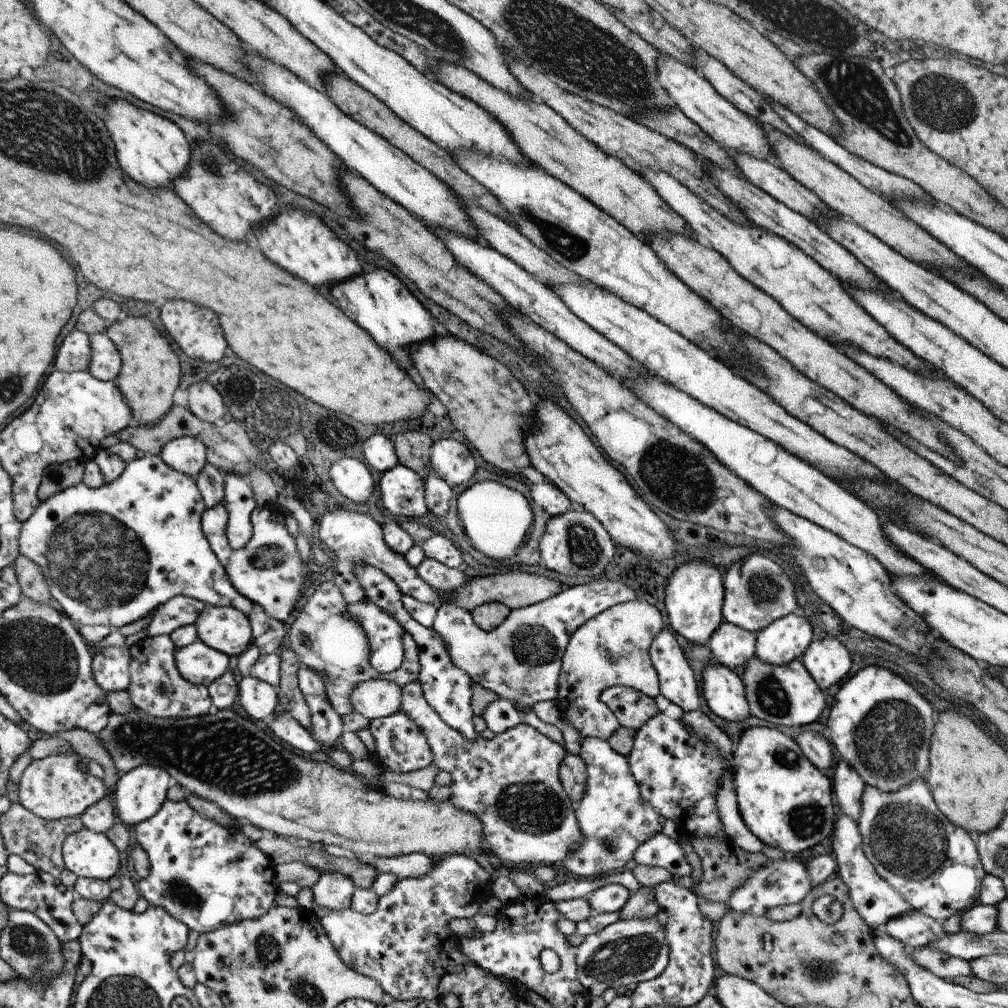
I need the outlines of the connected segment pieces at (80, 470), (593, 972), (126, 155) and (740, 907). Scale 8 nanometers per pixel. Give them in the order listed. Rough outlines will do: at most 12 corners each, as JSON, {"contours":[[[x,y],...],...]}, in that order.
{"contours":[[[83,462],[50,464],[42,474],[38,499],[82,483]],[[656,918],[618,920],[575,948],[591,998],[657,978],[669,947]],[[118,98],[106,104],[120,166],[146,188],[188,172],[174,122]],[[798,860],[769,862],[730,896],[734,911],[765,916],[810,892]]]}

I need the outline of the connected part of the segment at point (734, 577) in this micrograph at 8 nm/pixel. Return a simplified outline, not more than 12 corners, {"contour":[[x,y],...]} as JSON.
{"contour":[[752,555],[723,575],[724,621],[758,634],[796,612],[790,578]]}

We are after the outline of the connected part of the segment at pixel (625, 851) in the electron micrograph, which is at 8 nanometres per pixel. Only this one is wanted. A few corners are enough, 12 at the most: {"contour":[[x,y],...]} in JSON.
{"contour":[[583,737],[570,877],[622,870],[666,819],[642,801],[628,757]]}

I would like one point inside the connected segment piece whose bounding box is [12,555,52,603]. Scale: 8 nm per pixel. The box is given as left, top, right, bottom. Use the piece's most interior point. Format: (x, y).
(33, 585)

